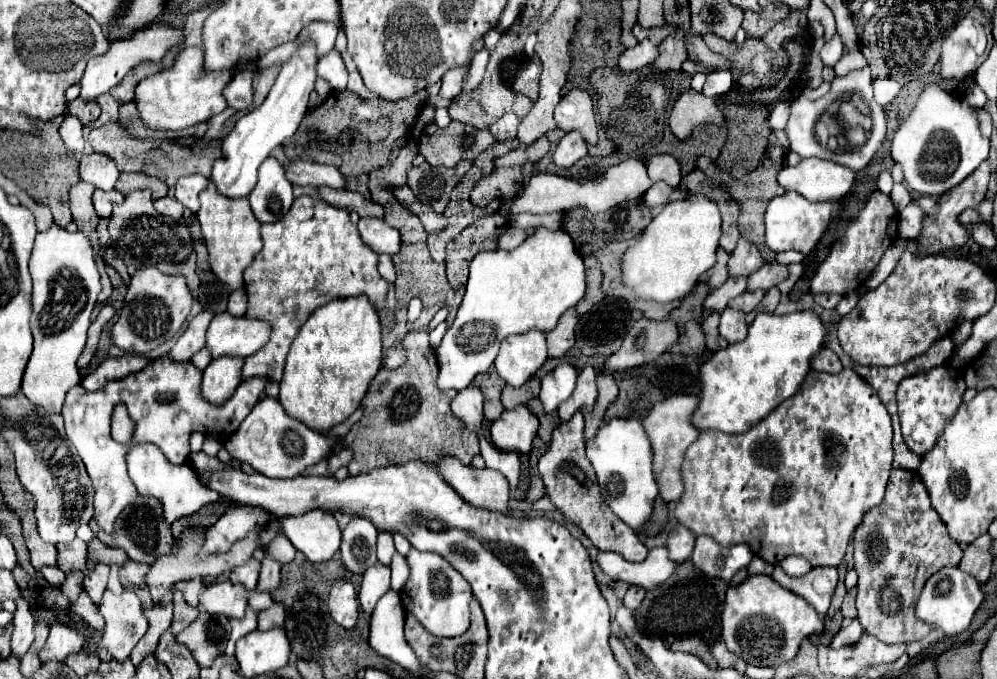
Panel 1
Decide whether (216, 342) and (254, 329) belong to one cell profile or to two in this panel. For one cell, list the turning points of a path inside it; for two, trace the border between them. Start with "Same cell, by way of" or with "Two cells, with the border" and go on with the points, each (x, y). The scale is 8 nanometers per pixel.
Same cell, by way of (235, 339)

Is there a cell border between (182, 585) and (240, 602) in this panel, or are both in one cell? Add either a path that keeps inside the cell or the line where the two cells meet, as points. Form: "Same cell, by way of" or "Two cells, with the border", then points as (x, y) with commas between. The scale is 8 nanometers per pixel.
Two cells, with the border (199, 607), (199, 596), (201, 595), (201, 592), (203, 591), (204, 585), (206, 583)

